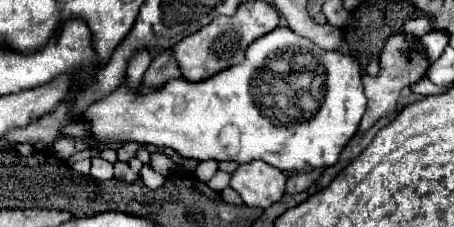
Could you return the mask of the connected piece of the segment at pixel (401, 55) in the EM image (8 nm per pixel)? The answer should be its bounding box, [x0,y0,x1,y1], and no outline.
[359,34,429,134]

